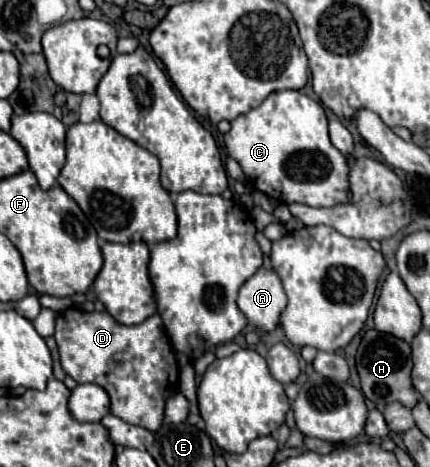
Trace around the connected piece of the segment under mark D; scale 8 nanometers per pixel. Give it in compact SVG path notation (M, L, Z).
M69 307L57 313L55 341L63 371L77 383L95 383L103 387L111 399L113 415L149 431L161 427L165 403L179 391L179 365L157 313L141 325L125 327L107 311L85 313Z

